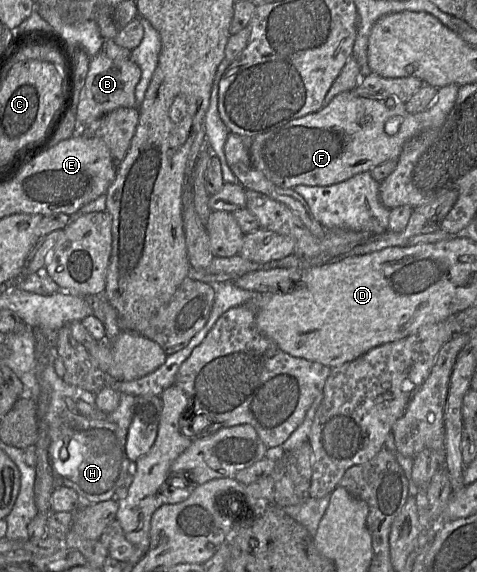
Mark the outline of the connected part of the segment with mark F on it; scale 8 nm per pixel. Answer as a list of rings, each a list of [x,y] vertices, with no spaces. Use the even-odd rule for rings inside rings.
[[[456,84],[441,87],[428,109],[413,114],[406,110],[403,102],[392,97],[369,99],[358,97],[353,90],[342,92],[317,112],[253,137],[251,162],[268,180],[281,188],[340,183],[359,173],[370,172],[386,161],[397,161],[410,139],[426,130],[441,127],[456,102],[458,91],[459,85]],[[390,118],[398,120],[398,130],[392,135],[385,131],[385,124]]]

